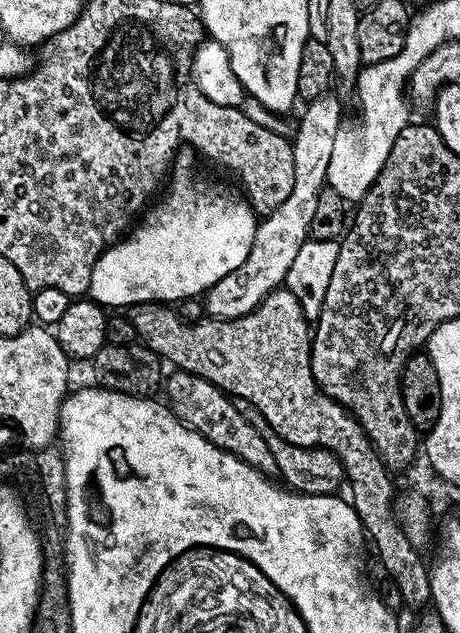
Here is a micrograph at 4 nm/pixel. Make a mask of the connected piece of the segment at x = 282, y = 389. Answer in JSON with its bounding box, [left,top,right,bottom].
[128,288,430,608]

